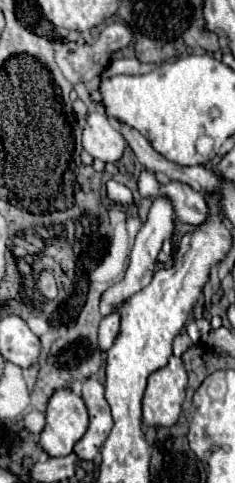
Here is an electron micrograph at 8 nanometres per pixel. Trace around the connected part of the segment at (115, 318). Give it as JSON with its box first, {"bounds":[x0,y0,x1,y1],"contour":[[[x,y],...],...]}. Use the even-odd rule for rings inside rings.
{"bounds":[98,311,120,351],"contour":[[[112,311],[110,315],[106,315],[100,321],[100,333],[98,333],[98,341],[100,341],[100,349],[108,351],[112,347],[112,343],[116,341],[116,337],[120,335],[120,311]]]}

